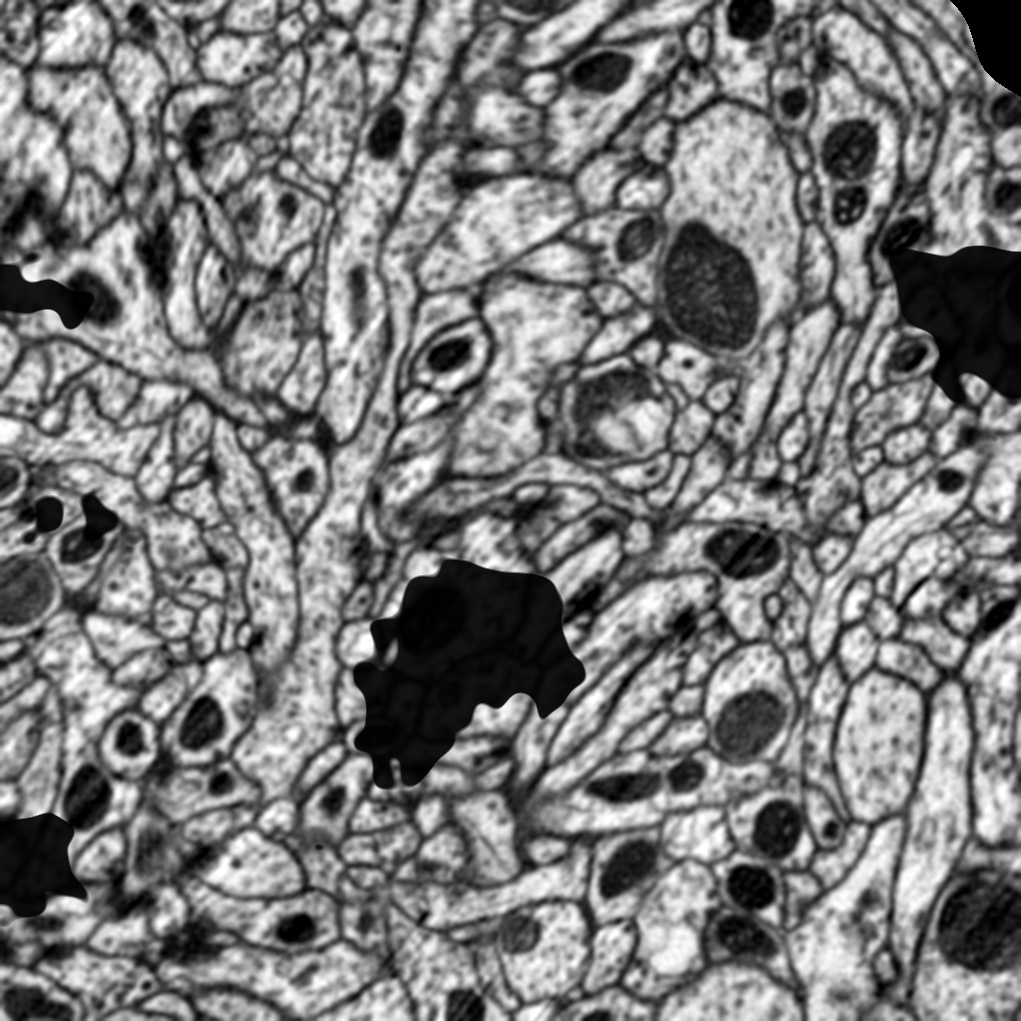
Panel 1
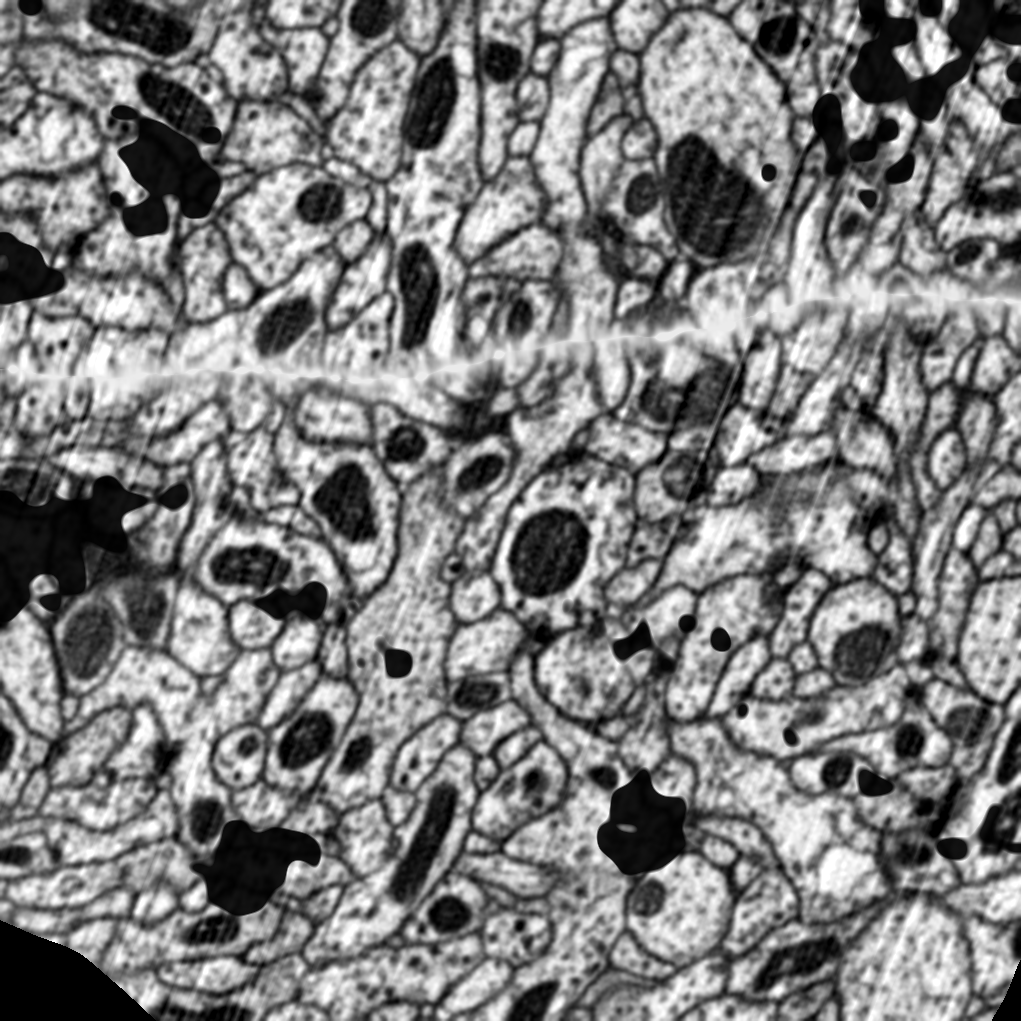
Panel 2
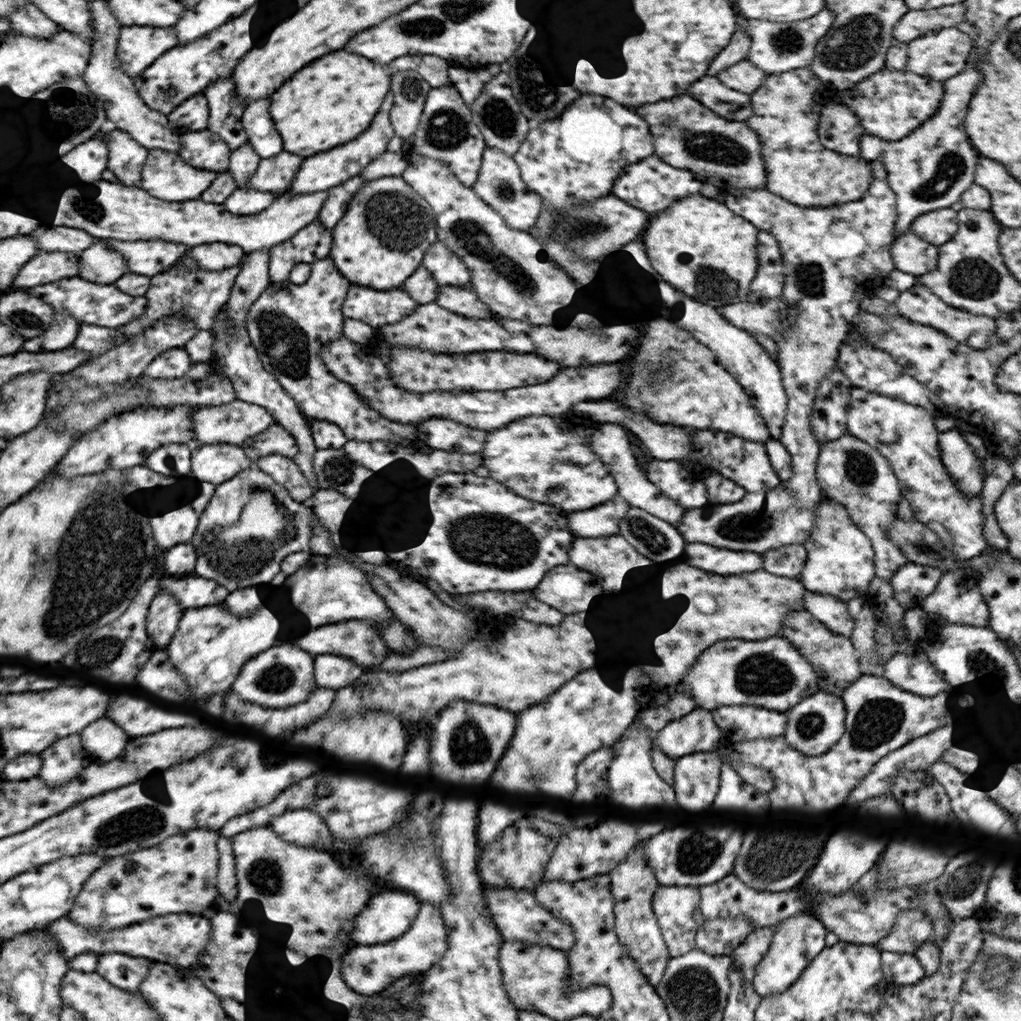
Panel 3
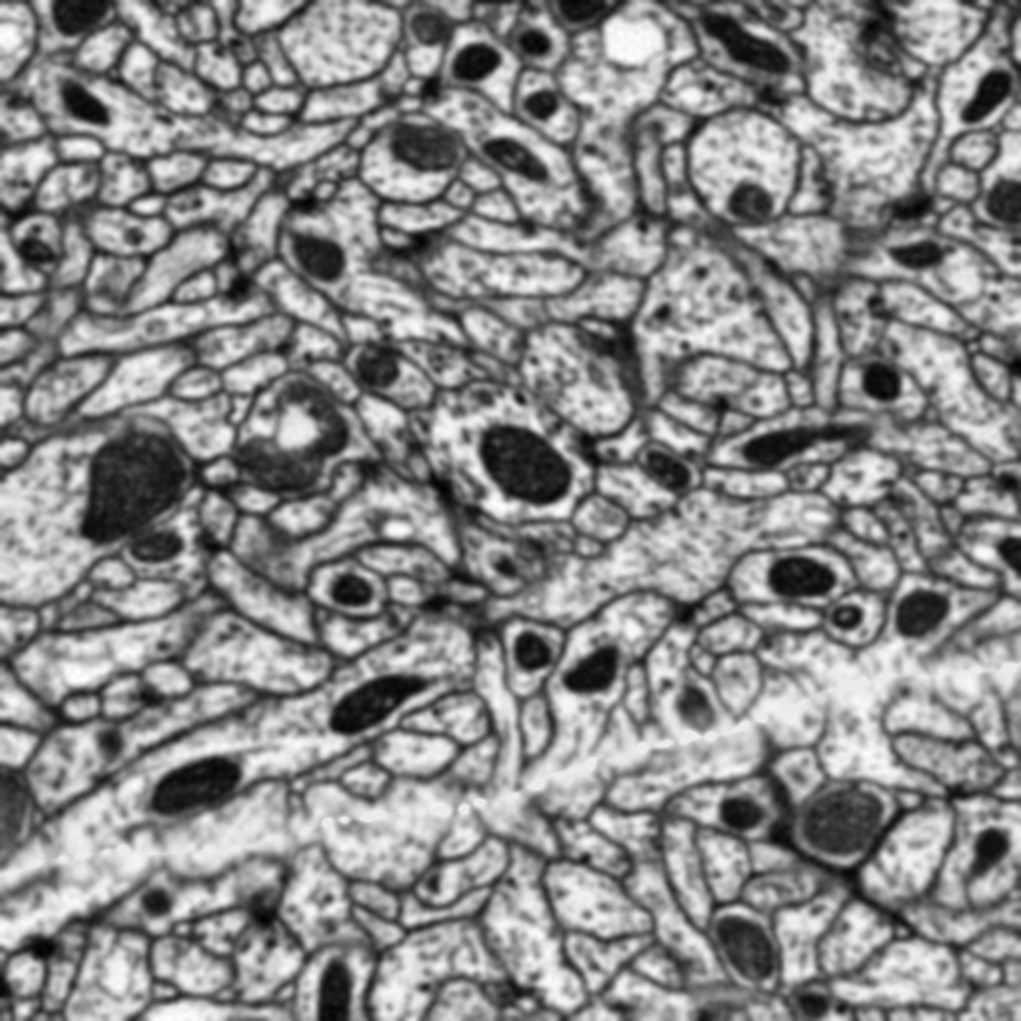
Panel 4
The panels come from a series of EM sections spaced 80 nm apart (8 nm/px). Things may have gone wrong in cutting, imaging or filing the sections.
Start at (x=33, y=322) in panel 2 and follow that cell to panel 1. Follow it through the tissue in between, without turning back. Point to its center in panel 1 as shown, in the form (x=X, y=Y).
(x=64, y=360)

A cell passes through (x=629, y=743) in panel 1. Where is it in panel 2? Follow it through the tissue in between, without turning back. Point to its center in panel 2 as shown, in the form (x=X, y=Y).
(x=773, y=682)

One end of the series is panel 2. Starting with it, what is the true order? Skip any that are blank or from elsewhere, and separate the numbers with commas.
2, 4, 3, 1

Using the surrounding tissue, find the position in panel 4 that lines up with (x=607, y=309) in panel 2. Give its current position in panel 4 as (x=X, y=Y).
(x=283, y=510)

